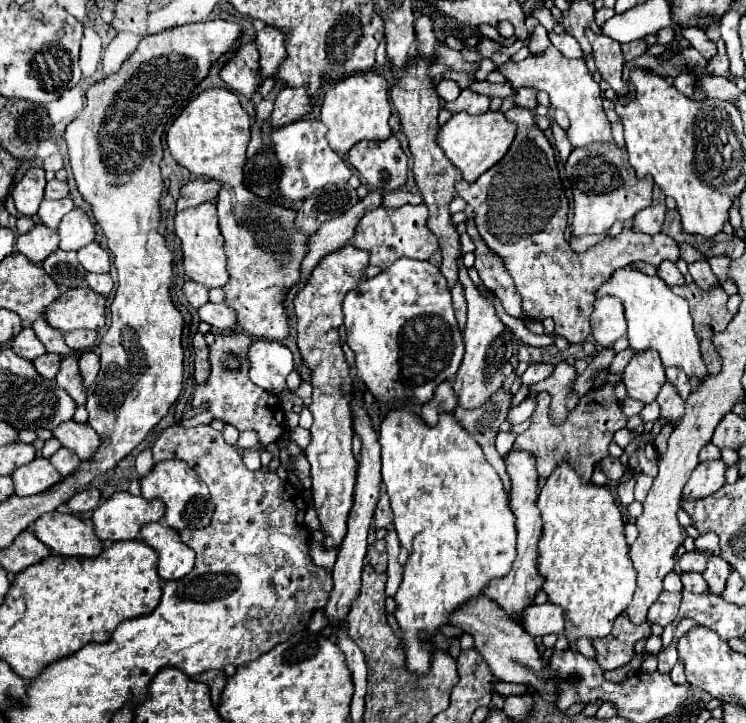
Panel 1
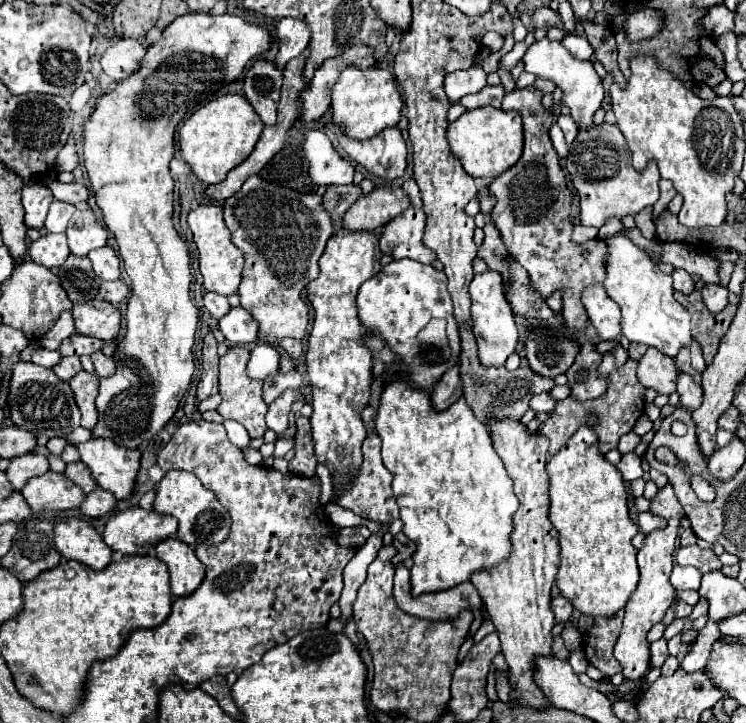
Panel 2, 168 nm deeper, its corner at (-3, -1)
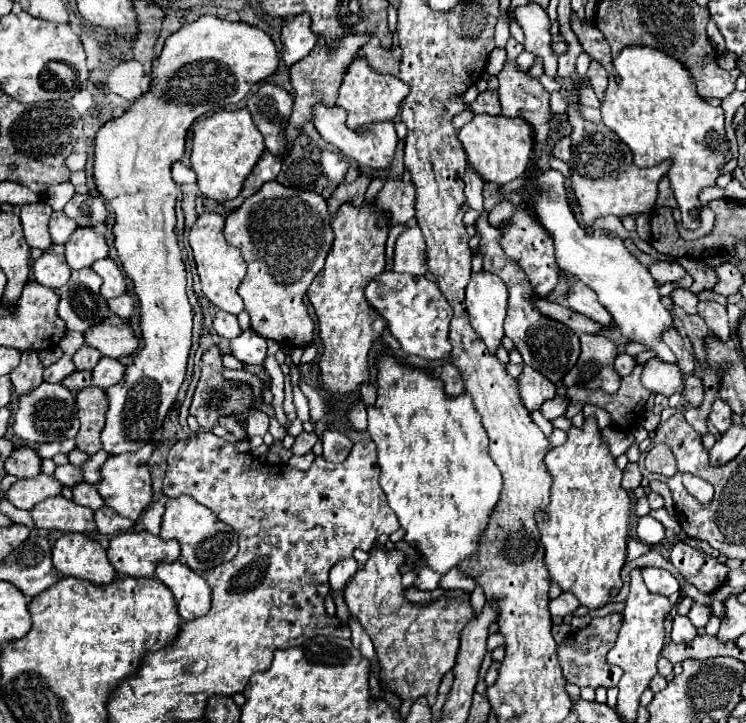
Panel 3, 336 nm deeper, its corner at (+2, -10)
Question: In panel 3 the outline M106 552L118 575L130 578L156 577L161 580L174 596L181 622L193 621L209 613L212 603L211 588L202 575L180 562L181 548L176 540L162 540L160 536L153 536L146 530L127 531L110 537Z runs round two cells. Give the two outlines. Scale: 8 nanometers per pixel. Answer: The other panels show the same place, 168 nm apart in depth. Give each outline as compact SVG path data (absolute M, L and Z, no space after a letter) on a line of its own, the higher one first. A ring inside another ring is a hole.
M146 530L127 531L110 537L106 551L118 575L130 578L156 577L159 564L180 561L181 548L176 540L162 540Z
M177 561L159 564L156 578L172 592L181 622L193 621L209 613L212 591L202 575Z

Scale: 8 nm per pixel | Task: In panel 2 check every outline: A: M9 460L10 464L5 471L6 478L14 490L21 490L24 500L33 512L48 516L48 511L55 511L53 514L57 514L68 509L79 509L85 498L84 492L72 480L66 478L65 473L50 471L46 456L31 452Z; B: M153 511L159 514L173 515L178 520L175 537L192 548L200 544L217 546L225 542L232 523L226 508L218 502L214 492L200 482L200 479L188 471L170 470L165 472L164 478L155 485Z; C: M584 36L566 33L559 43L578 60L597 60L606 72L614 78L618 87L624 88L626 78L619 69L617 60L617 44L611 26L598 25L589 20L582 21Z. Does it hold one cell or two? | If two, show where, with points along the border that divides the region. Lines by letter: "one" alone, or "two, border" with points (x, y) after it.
A: two, border (48, 470), (31, 477), (20, 489)
B: one
C: two, border (584, 35), (592, 48), (594, 58)

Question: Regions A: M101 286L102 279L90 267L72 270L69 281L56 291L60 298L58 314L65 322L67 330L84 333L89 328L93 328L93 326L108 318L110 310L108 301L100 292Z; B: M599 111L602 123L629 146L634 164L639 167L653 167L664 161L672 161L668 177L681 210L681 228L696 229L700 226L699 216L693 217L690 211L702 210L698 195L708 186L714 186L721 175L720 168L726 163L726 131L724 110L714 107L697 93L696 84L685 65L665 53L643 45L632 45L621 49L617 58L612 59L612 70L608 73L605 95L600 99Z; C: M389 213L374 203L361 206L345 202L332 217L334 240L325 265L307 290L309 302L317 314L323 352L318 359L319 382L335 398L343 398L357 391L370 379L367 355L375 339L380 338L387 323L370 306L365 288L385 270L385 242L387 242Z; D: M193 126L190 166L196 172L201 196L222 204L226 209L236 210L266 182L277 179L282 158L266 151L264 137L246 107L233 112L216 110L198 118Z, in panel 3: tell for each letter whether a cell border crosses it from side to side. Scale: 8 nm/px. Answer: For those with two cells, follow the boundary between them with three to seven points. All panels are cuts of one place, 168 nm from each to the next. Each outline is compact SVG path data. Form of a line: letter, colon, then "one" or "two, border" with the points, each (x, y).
A: one
B: one
C: one
D: two, border (265, 150), (246, 177), (239, 193), (234, 198), (221, 203)

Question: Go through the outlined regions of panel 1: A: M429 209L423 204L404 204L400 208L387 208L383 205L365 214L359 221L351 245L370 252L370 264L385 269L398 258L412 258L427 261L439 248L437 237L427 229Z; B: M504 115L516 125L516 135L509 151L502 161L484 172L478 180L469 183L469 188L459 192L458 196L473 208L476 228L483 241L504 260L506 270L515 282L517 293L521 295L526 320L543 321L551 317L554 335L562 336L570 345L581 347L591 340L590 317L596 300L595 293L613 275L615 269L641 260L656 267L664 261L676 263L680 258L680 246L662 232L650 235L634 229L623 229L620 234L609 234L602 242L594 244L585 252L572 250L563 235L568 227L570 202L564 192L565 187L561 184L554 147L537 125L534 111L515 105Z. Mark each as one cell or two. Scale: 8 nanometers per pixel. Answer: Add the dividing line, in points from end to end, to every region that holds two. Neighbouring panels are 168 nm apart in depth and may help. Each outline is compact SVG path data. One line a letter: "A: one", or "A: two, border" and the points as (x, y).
A: one
B: one

